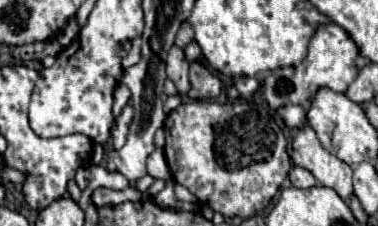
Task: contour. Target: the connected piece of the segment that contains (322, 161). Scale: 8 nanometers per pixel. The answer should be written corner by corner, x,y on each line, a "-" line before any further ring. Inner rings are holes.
304,126
298,130
292,142
292,162
300,168
306,168
314,174
314,178
340,194
340,198
348,200
352,194
352,166
332,156
322,148
314,130

